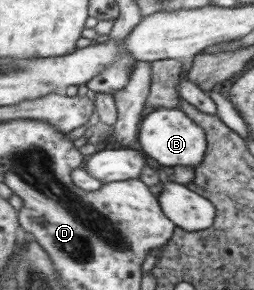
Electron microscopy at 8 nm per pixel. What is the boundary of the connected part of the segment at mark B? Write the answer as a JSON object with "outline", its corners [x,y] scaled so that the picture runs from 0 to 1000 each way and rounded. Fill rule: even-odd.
{"outline":[[[614,372],[571,383],[547,421],[543,503],[614,576],[783,572],[815,517],[815,476],[803,448],[732,397],[709,372]]]}

